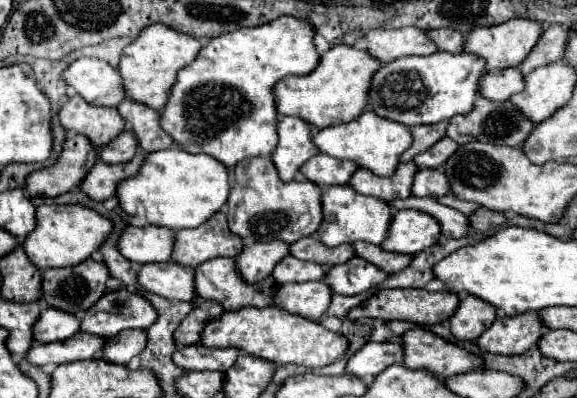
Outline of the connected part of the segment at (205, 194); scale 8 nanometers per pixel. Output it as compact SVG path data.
M176 144L162 152L148 154L138 174L118 182L116 186L118 204L128 216L138 216L138 212L144 212L148 224L170 230L198 228L226 204L228 192L230 174L224 164L203 153L188 154Z

